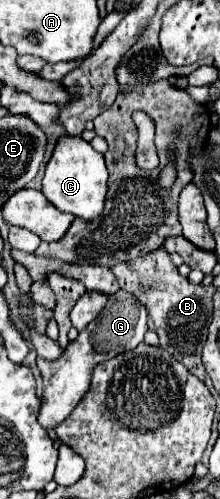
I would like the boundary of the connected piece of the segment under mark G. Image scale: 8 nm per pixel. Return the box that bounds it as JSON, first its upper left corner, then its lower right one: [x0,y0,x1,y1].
[38,290,146,430]

